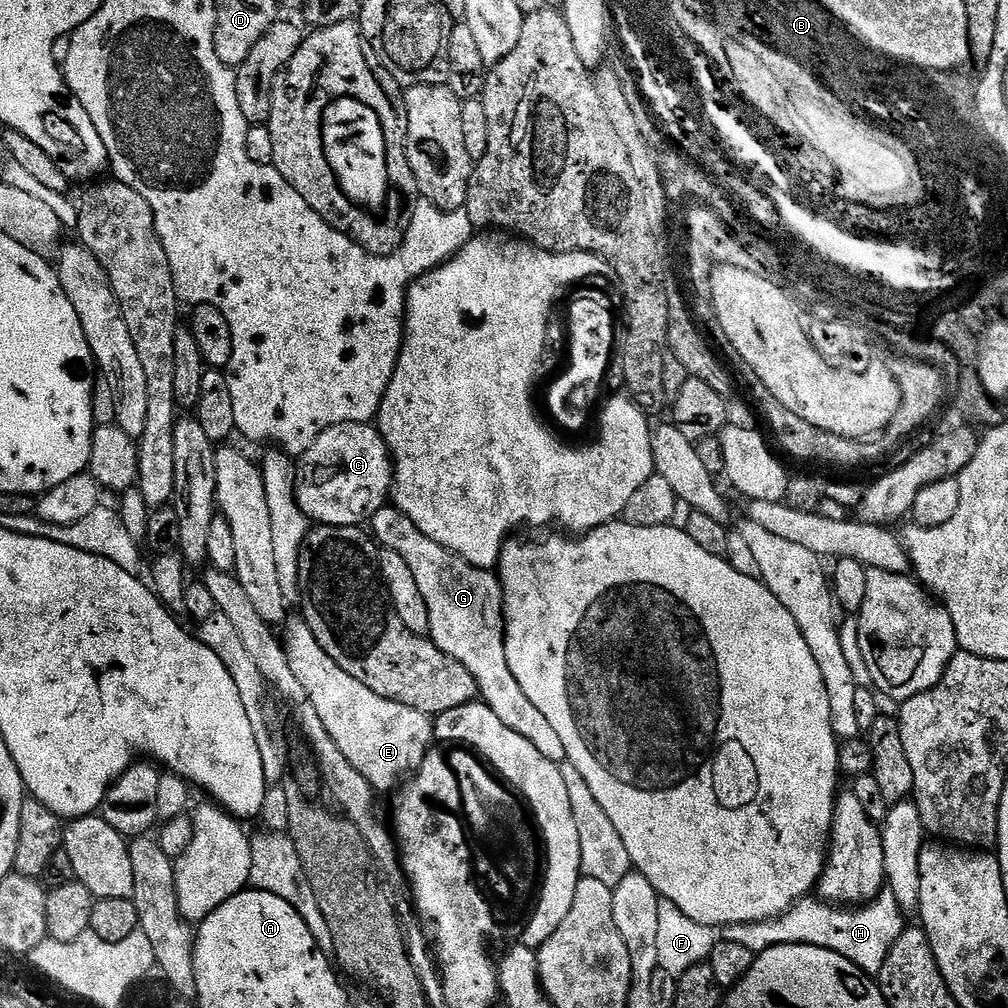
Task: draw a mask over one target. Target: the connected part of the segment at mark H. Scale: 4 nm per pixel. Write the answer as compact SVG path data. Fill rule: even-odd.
M890 890L878 893L874 900L869 900L867 904L859 906L837 906L821 902L816 898L805 898L800 900L791 912L784 913L777 920L763 920L754 924L735 924L723 929L722 939L726 942L734 942L734 946L746 946L746 950L757 954L783 944L805 944L834 950L845 956L850 962L854 962L854 966L862 969L865 976L876 978L879 977L894 942L898 942L898 938L904 933L906 927L904 920L906 920L906 913L898 906L898 898L894 898L894 894Z

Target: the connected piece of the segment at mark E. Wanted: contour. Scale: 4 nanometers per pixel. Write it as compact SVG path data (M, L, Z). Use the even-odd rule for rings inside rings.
M303 618L295 619L283 625L284 636L282 632L282 647L290 670L294 670L294 678L302 682L308 701L318 710L318 718L331 727L334 743L346 754L346 762L380 794L390 791L403 776L419 773L424 759L430 755L428 747L434 744L433 717L422 710L390 702L362 686L358 678L350 678L350 674L318 646L318 638L314 638L308 623Z

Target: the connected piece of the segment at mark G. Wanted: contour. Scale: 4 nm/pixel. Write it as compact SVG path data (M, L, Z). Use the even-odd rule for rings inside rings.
M385 506L373 514L370 532L381 549L389 548L402 554L410 565L418 581L418 591L426 598L426 610L430 610L430 638L438 650L450 654L450 658L462 662L462 666L474 674L479 699L494 710L510 730L522 734L542 758L557 766L565 763L562 738L558 738L550 722L546 722L538 706L522 694L518 678L510 674L504 641L504 589L500 587L499 575L487 568L470 566L470 562L458 554L422 534L422 530L395 506Z

